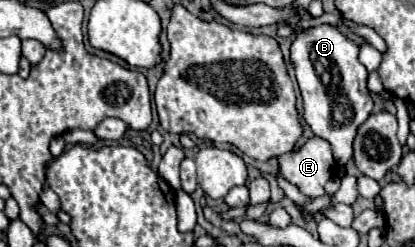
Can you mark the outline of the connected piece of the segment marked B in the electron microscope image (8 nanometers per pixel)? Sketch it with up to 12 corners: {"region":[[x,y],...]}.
{"region":[[332,25],[290,47],[314,135],[338,165],[374,101],[360,45]]}

